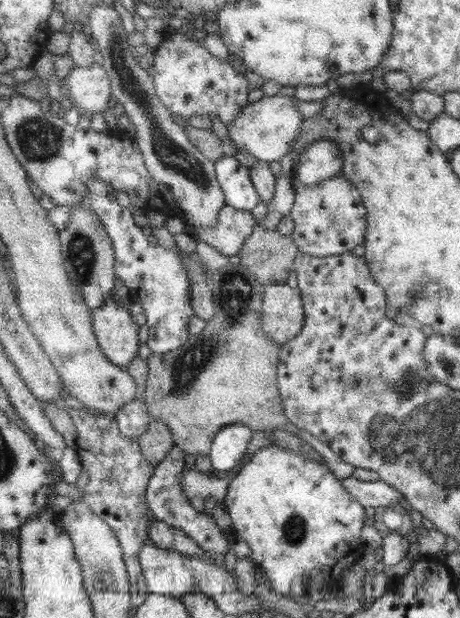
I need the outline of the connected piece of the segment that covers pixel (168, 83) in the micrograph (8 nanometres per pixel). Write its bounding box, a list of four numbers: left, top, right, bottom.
[153,29,250,125]

